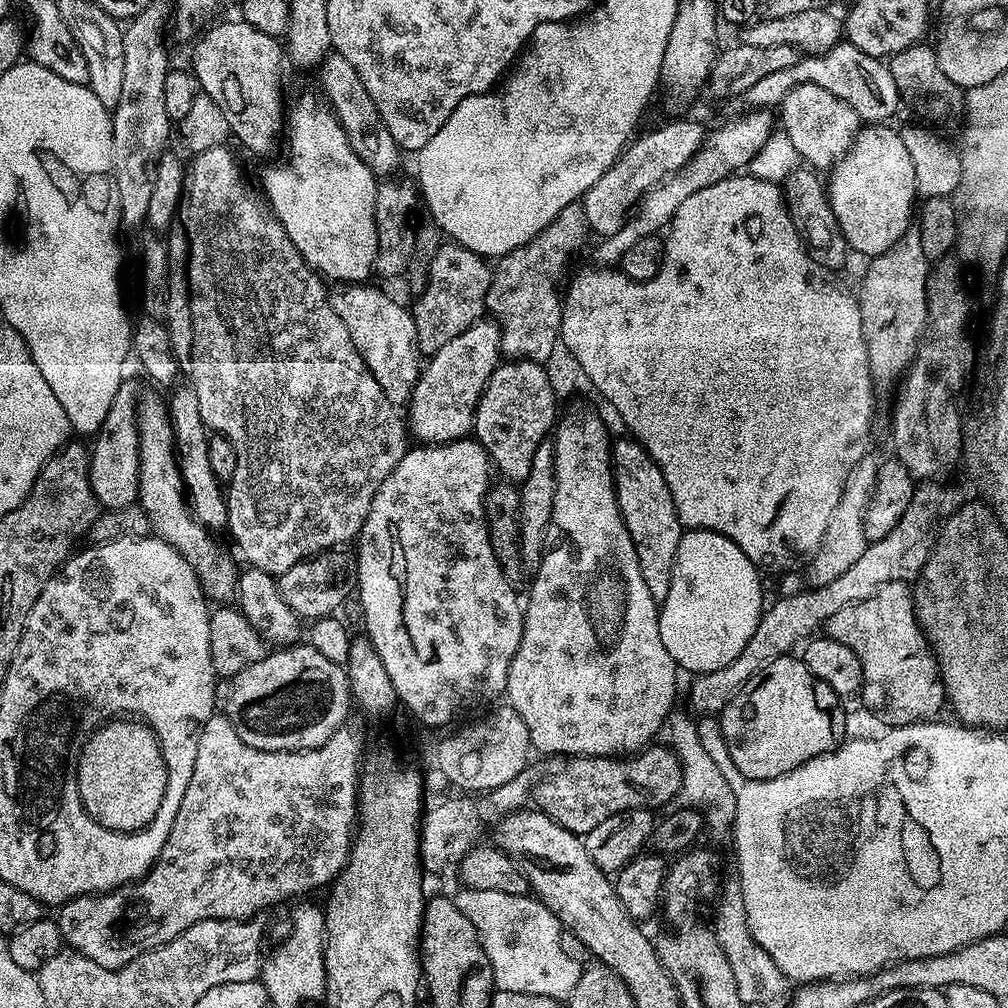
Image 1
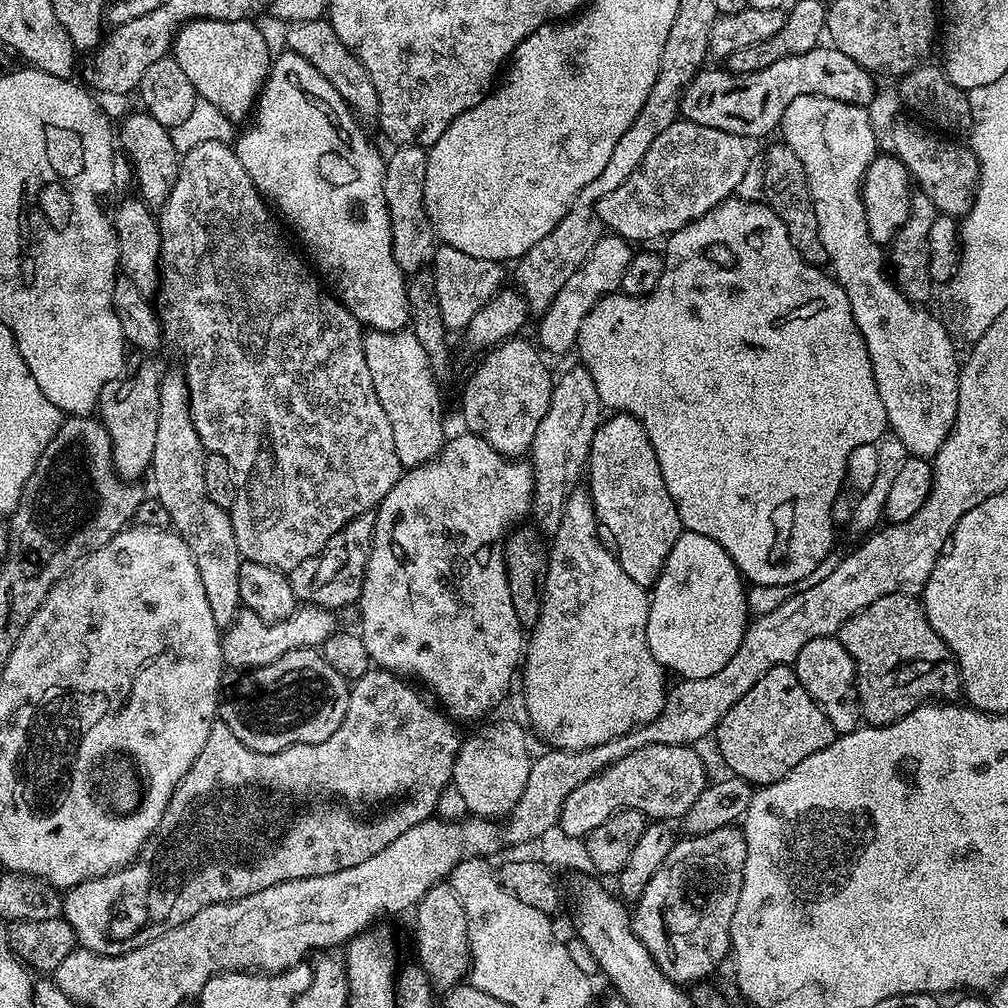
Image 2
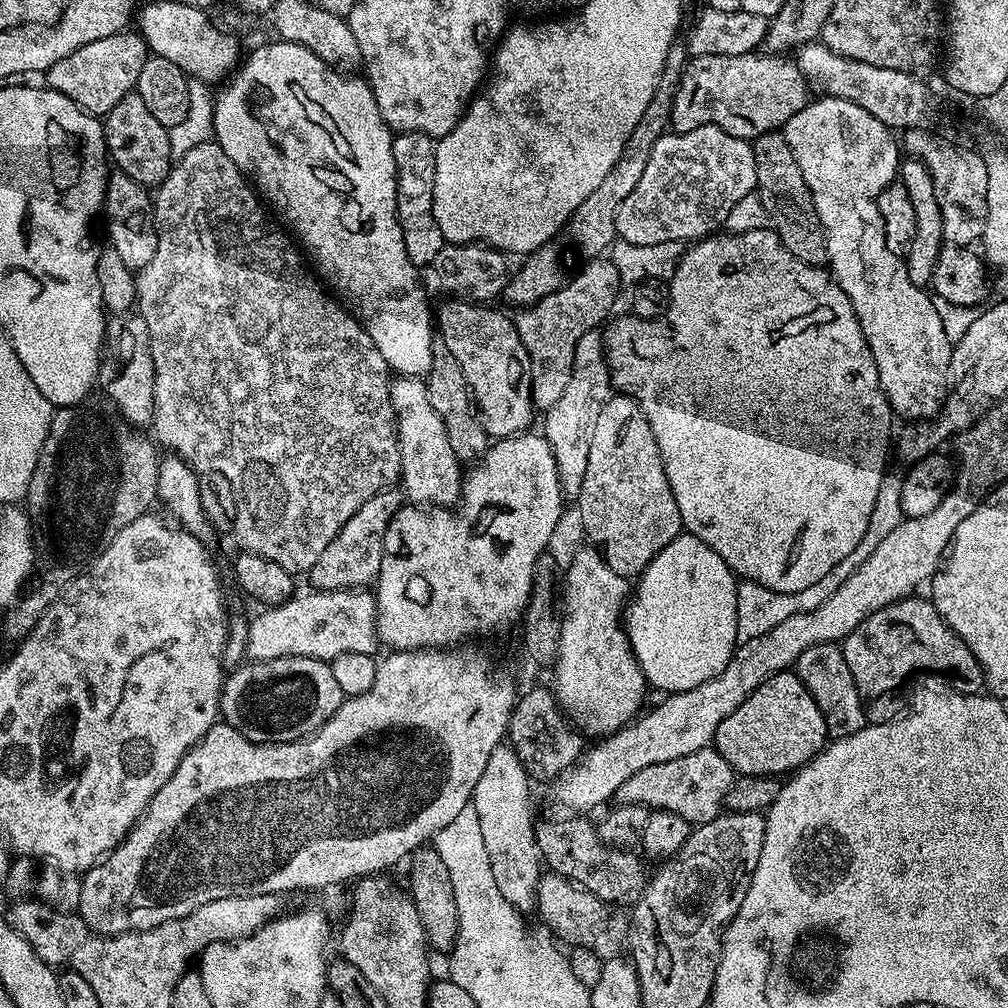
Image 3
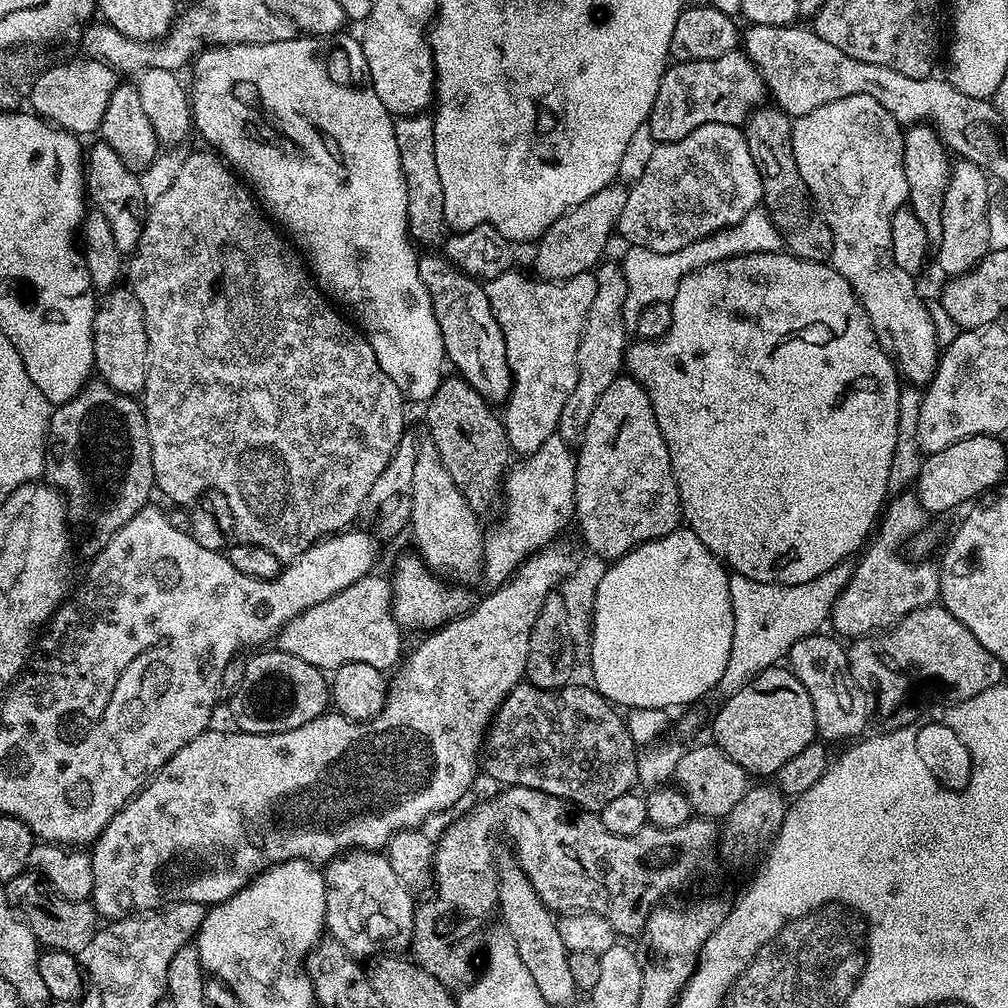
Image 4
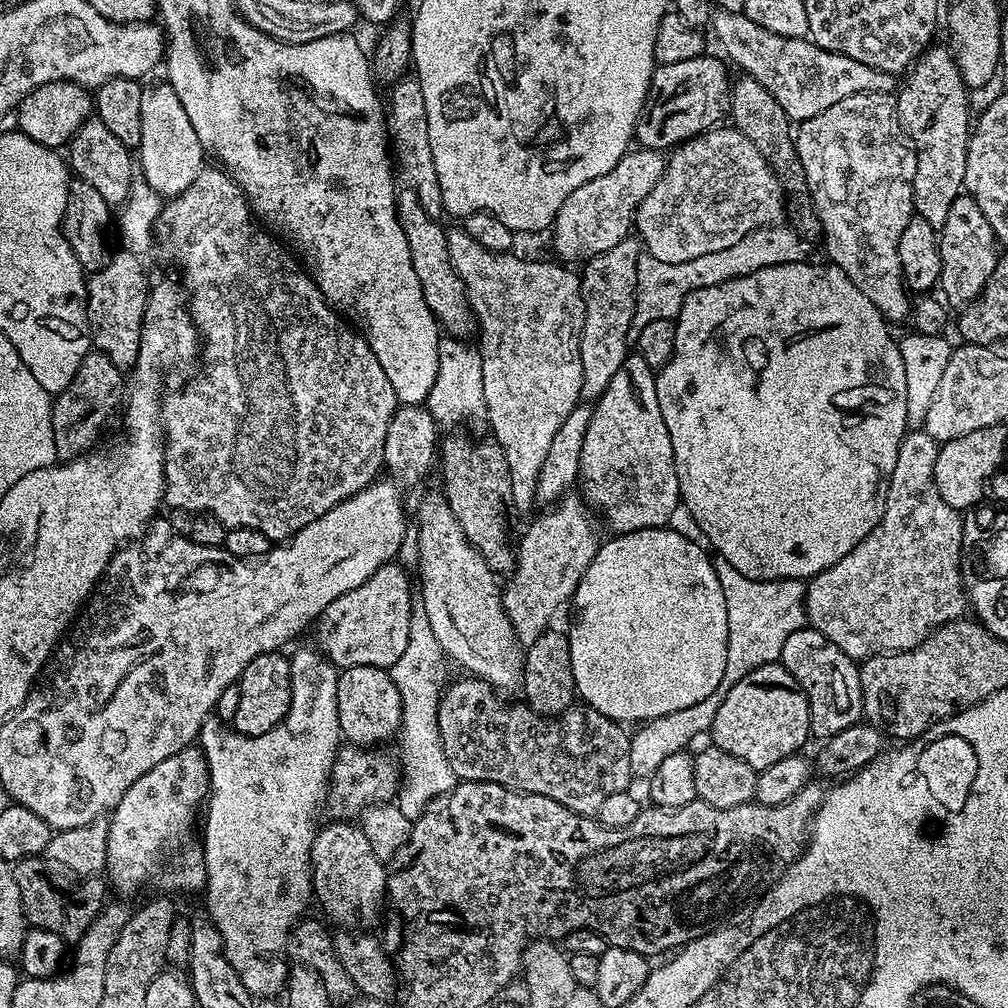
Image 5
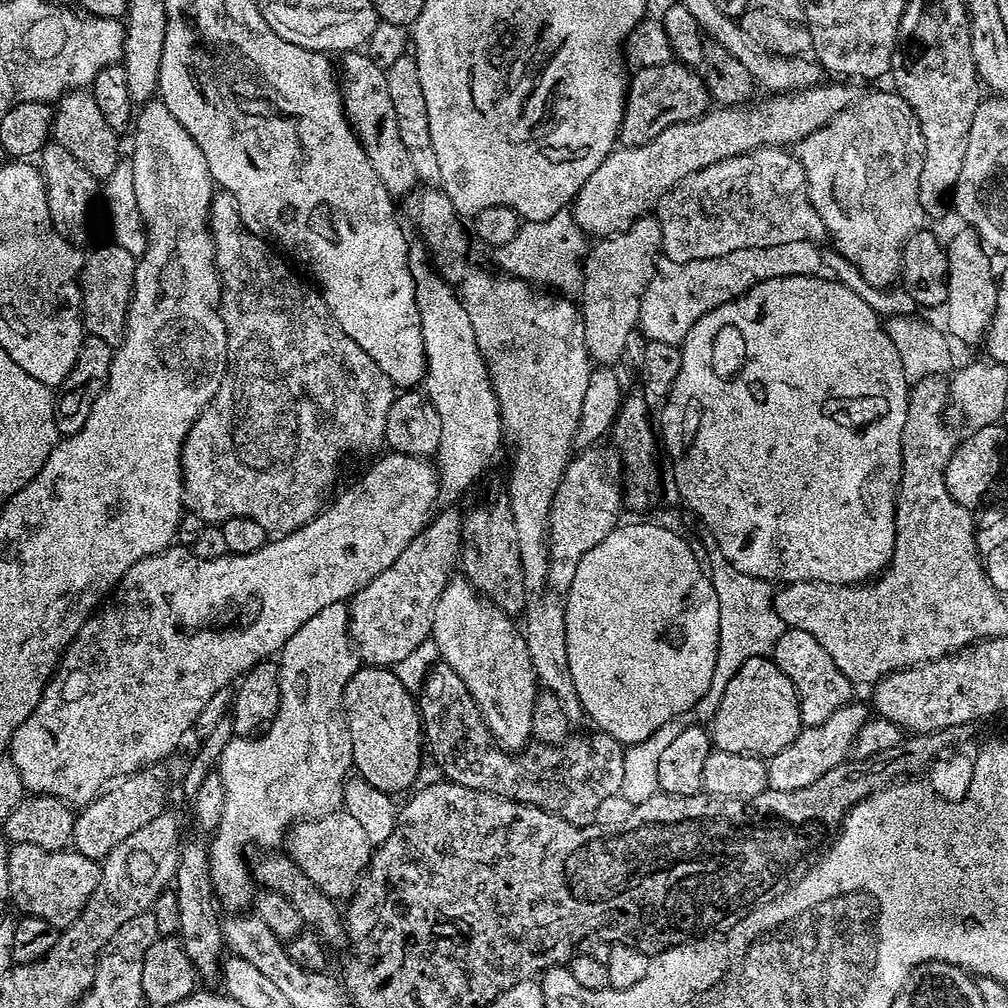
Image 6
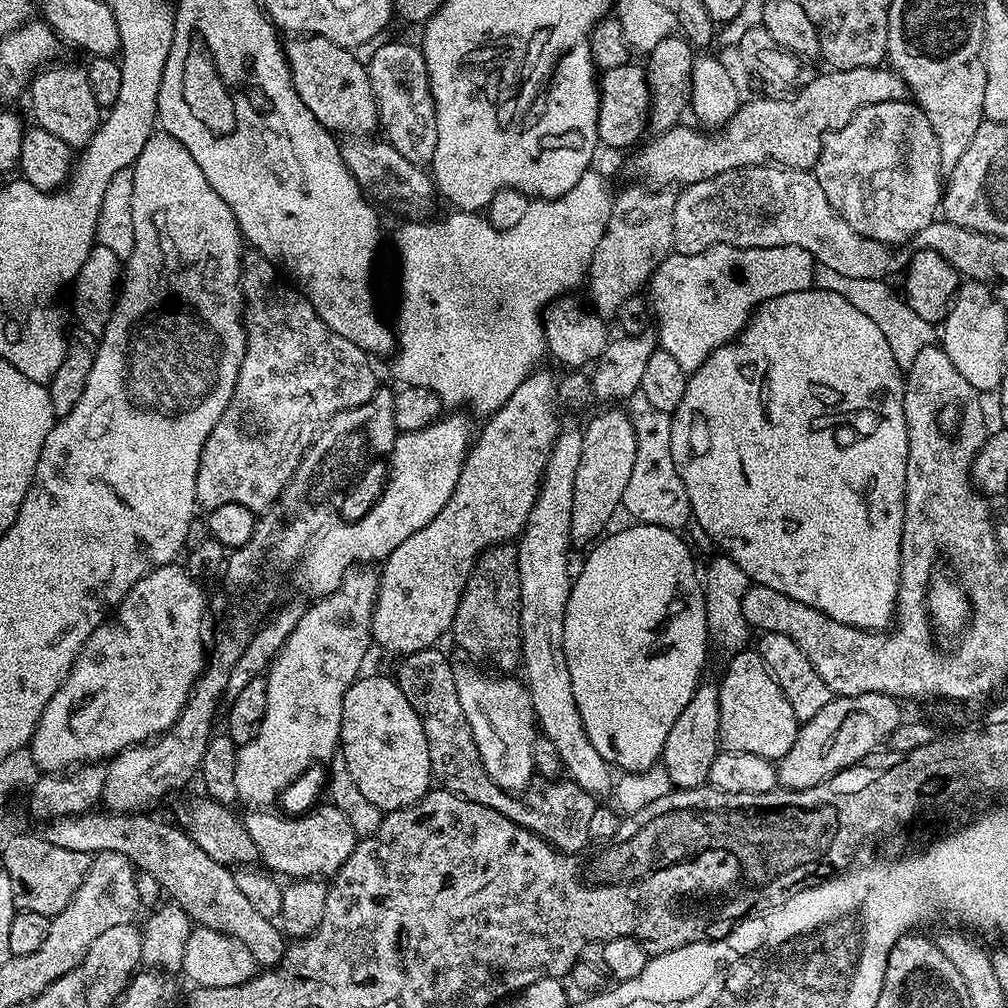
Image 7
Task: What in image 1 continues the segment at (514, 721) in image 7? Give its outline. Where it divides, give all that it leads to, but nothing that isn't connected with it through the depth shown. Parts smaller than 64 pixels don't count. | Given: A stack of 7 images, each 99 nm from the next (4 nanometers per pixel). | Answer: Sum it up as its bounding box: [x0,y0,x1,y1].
[330,282,422,406]

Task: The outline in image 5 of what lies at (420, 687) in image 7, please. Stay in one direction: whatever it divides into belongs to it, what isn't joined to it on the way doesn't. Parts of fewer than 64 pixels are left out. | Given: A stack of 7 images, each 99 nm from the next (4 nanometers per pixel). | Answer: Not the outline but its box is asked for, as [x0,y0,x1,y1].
[438,678,631,817]

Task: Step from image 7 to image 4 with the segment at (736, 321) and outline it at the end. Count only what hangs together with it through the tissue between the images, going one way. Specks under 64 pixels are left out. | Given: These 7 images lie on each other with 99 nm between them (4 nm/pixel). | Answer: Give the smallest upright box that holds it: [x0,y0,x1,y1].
[622,206,782,326]

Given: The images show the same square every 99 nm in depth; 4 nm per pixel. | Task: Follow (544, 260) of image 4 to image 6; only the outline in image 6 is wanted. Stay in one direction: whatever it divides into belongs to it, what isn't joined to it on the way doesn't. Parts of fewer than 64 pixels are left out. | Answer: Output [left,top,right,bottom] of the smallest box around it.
[570,82,858,238]

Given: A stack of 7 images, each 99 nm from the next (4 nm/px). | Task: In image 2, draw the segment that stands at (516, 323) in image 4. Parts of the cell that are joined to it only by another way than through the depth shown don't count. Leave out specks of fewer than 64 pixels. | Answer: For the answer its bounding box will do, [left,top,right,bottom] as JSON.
[538,234,633,352]

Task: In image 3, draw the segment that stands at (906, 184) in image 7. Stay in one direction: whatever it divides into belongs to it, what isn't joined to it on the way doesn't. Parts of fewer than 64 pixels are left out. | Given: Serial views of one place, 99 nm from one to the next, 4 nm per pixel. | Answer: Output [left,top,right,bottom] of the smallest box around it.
[782,95,953,422]

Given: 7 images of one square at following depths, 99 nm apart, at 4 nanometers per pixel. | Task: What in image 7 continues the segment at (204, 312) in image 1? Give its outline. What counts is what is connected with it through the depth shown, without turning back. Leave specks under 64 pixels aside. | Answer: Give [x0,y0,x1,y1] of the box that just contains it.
[196,255,378,514]

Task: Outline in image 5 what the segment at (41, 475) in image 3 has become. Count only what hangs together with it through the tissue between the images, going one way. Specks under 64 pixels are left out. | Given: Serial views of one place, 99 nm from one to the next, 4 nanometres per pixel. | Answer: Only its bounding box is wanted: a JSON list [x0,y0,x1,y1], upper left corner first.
[52,350,126,461]

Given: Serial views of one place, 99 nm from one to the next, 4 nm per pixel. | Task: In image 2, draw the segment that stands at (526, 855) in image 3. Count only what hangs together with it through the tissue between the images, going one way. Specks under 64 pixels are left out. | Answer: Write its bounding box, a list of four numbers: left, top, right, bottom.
[451,721,533,818]

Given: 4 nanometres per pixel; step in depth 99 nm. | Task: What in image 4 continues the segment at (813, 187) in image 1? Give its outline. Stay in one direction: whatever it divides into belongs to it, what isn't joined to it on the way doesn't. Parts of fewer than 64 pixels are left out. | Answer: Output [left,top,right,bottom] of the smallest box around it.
[742,106,834,262]

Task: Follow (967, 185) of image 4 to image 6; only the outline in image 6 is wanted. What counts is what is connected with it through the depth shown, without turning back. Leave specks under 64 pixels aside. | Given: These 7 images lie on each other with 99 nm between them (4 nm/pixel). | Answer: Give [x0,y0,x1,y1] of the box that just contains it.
[944,227,997,345]

